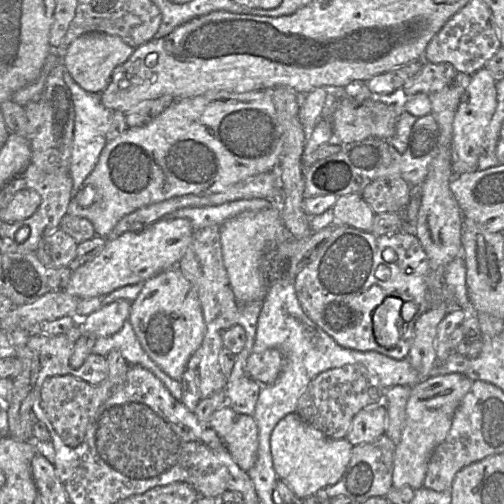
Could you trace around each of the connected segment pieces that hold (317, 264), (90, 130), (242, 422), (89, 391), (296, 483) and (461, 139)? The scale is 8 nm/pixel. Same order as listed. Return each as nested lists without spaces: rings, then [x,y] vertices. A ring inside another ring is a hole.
[[[338,225],[331,235],[317,251],[314,259],[305,265],[294,279],[297,298],[305,314],[330,335],[340,346],[361,352],[373,351],[395,360],[408,358],[408,354],[414,338],[415,324],[419,316],[430,308],[430,293],[428,291],[428,277],[430,265],[419,239],[414,233],[414,225],[407,225],[407,229],[401,229],[394,233],[375,235],[372,232],[363,231],[351,226]],[[386,248],[392,248],[397,254],[397,260],[393,263],[383,259],[382,252]],[[379,265],[385,265],[390,270],[387,280],[376,277],[376,269]],[[406,268],[412,268],[412,273],[407,274]],[[395,296],[403,302],[412,302],[417,311],[408,322],[403,323],[403,334],[393,348],[380,346],[373,333],[373,312],[386,297]]]
[[[65,66],[63,78],[71,92],[75,110],[73,144],[70,163],[70,175],[73,180],[70,197],[71,200],[76,198],[76,194],[80,186],[93,171],[99,160],[101,151],[107,143],[106,133],[109,129],[114,111],[106,108],[101,103],[100,94],[87,92],[82,89],[71,77]]]
[[[225,403],[211,415],[208,425],[222,440],[240,469],[247,472],[254,466],[258,452],[258,427],[253,416],[236,413]]]
[[[73,375],[48,377],[41,388],[41,406],[51,421],[55,431],[69,447],[79,446],[99,406],[117,388],[108,380],[99,385],[91,385]]]
[[[290,413],[275,426],[270,438],[273,467],[282,480],[300,499],[320,494],[341,477],[351,457],[351,445],[344,439],[331,439],[311,426],[299,415]]]
[[[486,68],[472,74],[460,98],[454,119],[451,164],[454,176],[478,170],[477,162],[489,122],[497,106],[496,81]]]

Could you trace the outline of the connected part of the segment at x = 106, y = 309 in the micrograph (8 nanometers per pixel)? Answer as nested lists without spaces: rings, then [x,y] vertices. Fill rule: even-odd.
[[[119,299],[101,307],[86,316],[78,318],[78,324],[82,334],[91,333],[100,337],[109,337],[117,333],[125,320],[129,319],[131,302]]]

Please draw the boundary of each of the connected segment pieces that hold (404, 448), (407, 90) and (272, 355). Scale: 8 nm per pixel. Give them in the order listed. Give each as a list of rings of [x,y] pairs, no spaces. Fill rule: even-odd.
[[[453,373],[433,375],[415,384],[406,404],[405,423],[401,439],[396,446],[392,474],[392,486],[396,489],[423,487],[427,464],[437,446],[446,438],[454,413],[464,396],[469,392],[472,381],[464,375]]]
[[[425,61],[418,74],[403,86],[403,90],[407,98],[418,93],[430,95],[451,85],[458,74],[449,63]]]
[[[275,348],[260,353],[252,353],[246,362],[246,374],[261,385],[270,385],[279,377],[284,360]]]

